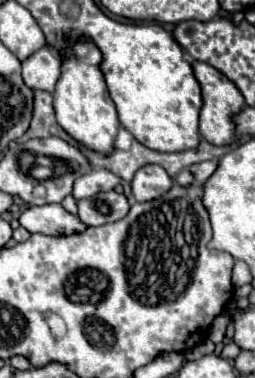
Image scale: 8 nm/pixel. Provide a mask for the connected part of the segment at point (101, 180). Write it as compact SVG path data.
M93 168L89 174L81 176L79 180L75 180L73 186L73 196L75 200L83 200L83 198L91 198L103 190L113 190L121 180L115 178L115 174L111 174L109 170L103 168Z

